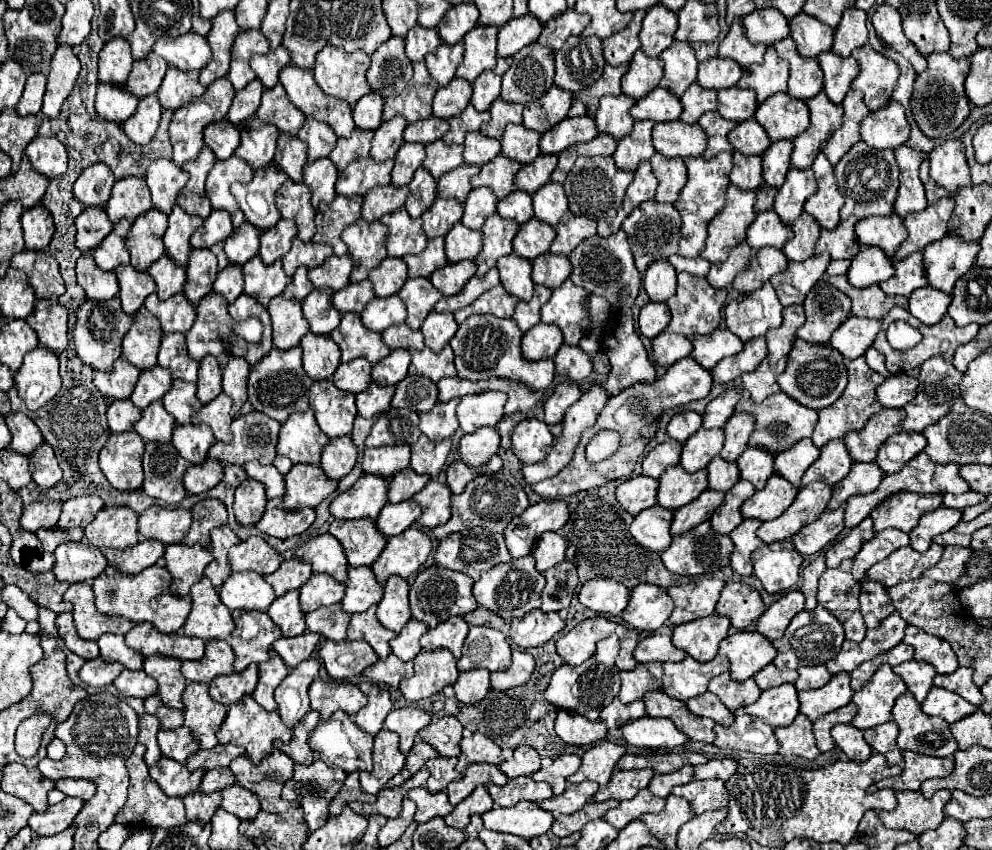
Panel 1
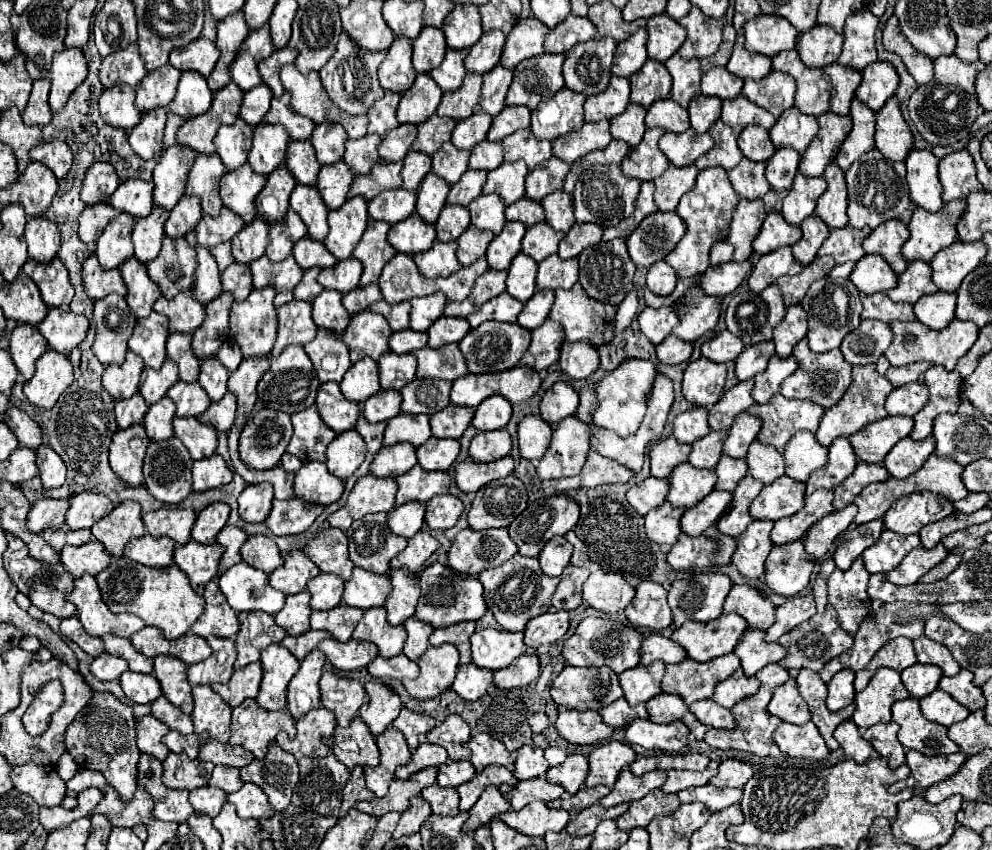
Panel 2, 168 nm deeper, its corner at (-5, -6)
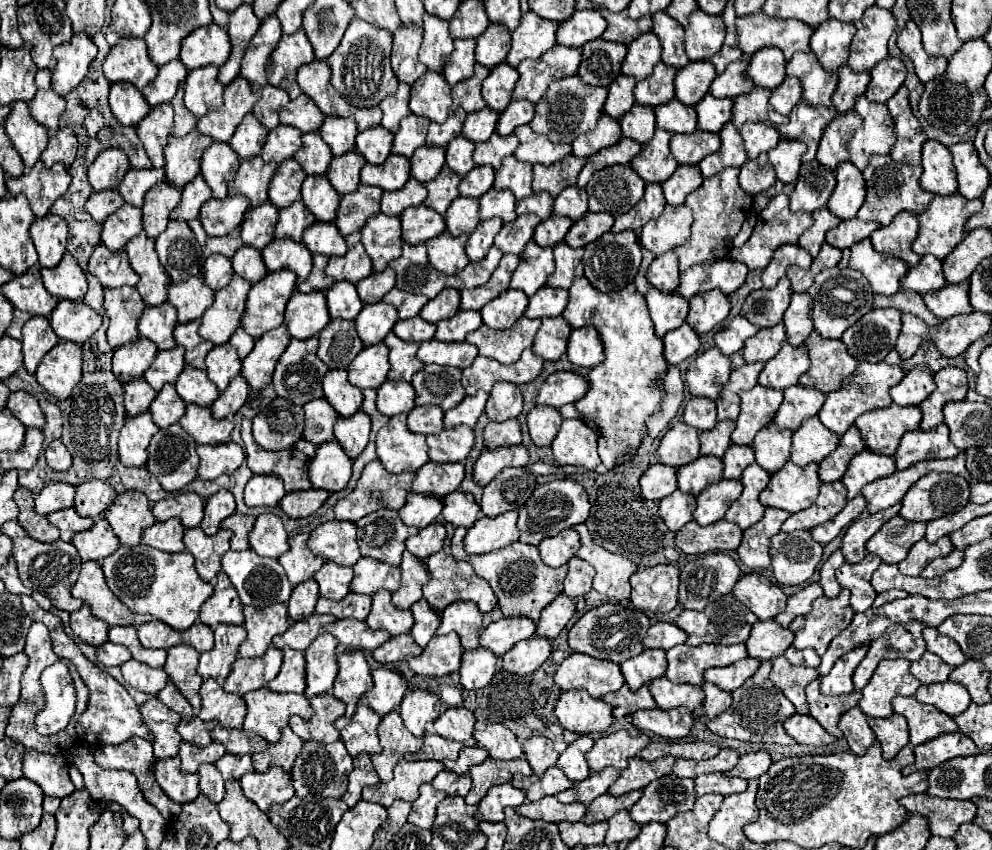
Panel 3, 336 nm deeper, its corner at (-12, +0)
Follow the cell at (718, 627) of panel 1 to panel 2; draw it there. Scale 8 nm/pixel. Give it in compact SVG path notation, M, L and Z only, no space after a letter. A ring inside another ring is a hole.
M731 613L709 623L687 621L683 627L675 629L671 639L687 651L689 659L705 663L731 653L745 629L747 621Z

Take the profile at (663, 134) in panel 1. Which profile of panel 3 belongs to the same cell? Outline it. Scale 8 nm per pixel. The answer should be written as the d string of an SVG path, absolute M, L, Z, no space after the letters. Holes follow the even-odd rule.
M700 131L688 135L674 135L670 141L670 151L680 165L698 165L706 155L720 149L720 137L716 133Z

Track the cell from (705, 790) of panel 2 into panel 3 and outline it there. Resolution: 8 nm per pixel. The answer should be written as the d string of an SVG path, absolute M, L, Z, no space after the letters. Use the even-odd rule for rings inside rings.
M708 773L708 775L700 775L694 779L696 781L696 795L708 795L708 793L720 793L720 795L732 795L732 793L740 793L748 787L746 779L738 779L738 777L728 777L724 773Z

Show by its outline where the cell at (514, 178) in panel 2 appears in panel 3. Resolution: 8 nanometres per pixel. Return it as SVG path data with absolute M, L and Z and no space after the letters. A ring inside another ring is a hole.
M514 155L504 157L502 167L496 171L494 189L510 189L516 199L532 195L532 165L518 161Z

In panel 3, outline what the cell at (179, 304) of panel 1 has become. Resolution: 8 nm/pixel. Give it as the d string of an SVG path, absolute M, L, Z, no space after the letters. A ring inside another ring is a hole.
M202 275L172 283L168 291L168 303L172 303L178 311L178 323L200 319L204 311L212 305L212 301L214 301L214 291L208 289Z

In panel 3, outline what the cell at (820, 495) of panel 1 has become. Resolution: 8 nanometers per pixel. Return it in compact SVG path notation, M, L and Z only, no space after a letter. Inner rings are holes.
M842 481L822 483L816 501L796 515L790 515L782 525L782 531L796 531L796 529L812 529L820 523L830 521L836 513L840 513L846 505L846 489Z

